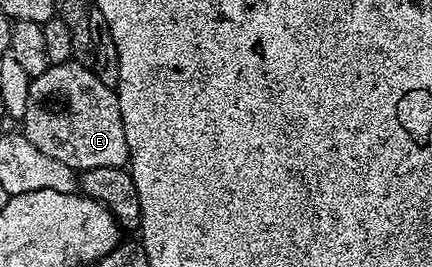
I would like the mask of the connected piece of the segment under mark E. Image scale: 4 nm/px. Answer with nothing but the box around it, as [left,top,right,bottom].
[22,61,128,172]

